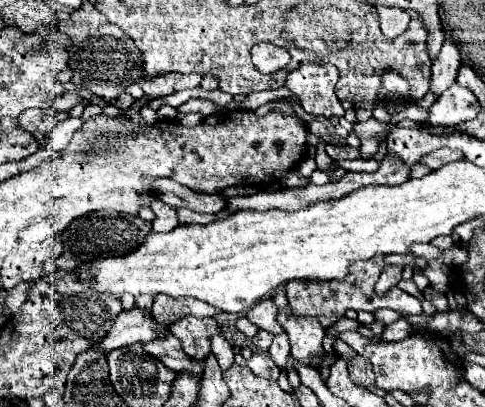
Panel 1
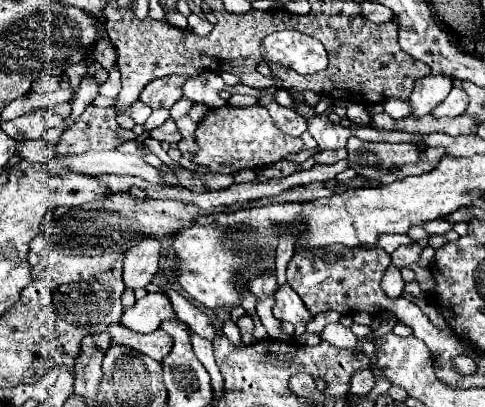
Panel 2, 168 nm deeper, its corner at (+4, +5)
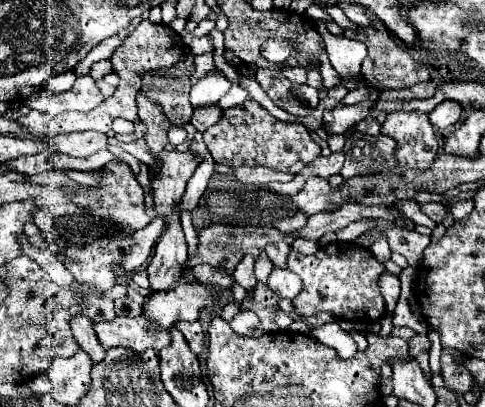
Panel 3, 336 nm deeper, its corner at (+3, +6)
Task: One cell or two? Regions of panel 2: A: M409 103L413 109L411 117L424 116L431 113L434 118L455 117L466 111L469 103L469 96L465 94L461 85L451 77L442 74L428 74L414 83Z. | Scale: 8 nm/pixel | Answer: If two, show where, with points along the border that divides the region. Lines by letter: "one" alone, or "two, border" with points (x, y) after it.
A: two, border (456, 83), (444, 98), (431, 112)

